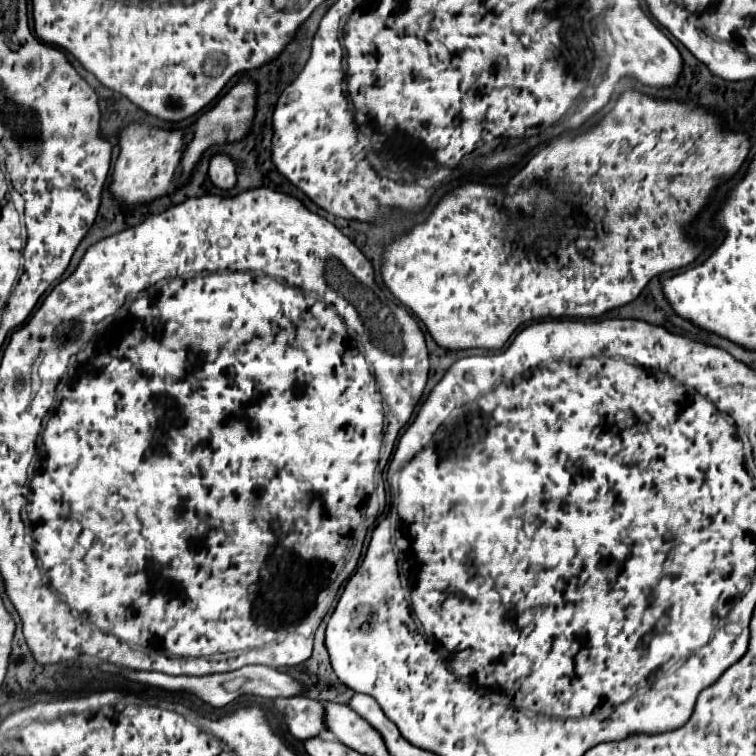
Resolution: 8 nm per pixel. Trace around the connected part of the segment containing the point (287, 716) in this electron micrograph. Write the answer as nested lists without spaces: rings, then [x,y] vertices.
[[[285,697],[285,699],[273,699],[273,705],[283,715],[287,731],[295,739],[307,739],[319,735],[319,731],[325,729],[323,725],[323,709],[319,701],[313,701],[309,697]]]

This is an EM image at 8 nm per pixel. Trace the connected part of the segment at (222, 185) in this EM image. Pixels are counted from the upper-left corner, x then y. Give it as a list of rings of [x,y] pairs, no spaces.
[[[223,153],[213,155],[211,165],[209,165],[209,177],[217,189],[221,189],[221,191],[233,189],[237,183],[237,173],[235,173],[233,161]]]

